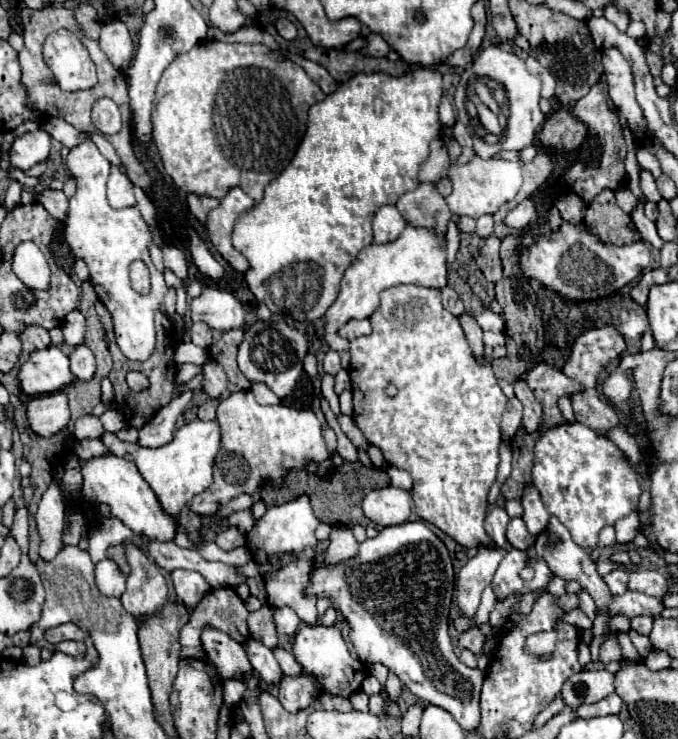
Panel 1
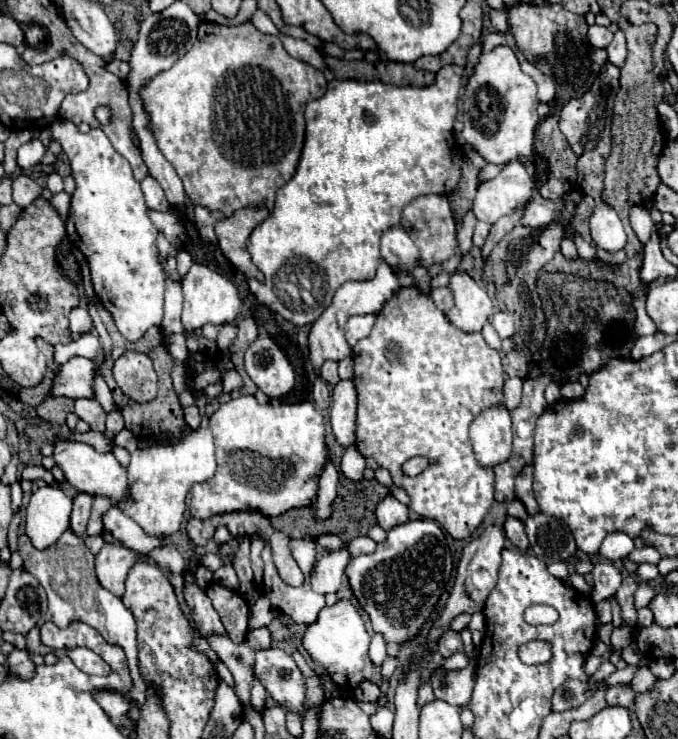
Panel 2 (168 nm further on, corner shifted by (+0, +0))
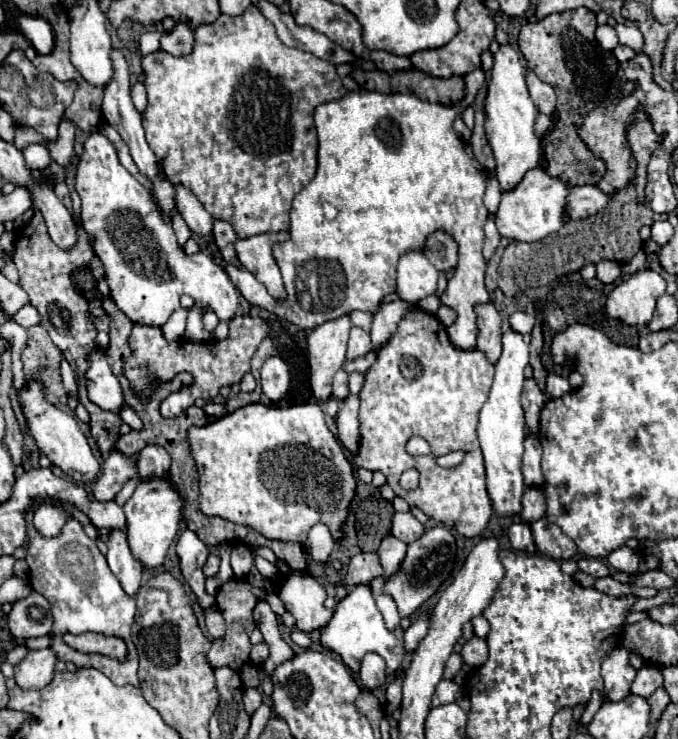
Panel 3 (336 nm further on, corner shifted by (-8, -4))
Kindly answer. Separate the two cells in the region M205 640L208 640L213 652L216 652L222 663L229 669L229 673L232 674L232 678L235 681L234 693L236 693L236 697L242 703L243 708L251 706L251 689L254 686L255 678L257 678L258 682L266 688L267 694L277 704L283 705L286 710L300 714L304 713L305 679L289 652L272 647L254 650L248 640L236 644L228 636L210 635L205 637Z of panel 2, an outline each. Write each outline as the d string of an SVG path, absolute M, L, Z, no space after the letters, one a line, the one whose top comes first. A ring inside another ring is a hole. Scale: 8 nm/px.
M210 635L205 640L232 674L234 693L243 708L251 706L251 689L255 681L255 650L252 645L248 640L236 644L228 636L219 635Z
M280 648L255 650L255 678L286 710L303 714L304 678L291 654Z

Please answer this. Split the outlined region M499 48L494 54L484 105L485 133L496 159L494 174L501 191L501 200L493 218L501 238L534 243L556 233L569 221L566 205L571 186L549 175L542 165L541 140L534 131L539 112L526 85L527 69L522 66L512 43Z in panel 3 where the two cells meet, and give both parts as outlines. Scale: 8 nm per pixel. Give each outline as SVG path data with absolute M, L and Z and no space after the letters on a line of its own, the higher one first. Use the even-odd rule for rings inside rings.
M511 44L500 45L494 54L494 66L487 82L485 108L485 133L491 151L496 159L495 177L501 192L512 191L522 181L530 169L542 165L542 146L540 137L534 131L538 108L532 102L525 81L527 69L522 66L520 56Z
M544 165L530 169L512 191L501 192L501 200L493 216L501 238L534 243L559 231L569 221L566 210L571 186L558 177L552 177Z

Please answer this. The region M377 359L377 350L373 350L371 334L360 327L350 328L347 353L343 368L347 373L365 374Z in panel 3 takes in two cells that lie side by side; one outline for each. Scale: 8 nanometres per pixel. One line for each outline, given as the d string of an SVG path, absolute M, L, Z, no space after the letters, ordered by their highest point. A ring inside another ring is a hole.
M351 326L345 360L354 361L354 359L364 357L372 350L371 334L363 331L360 327Z
M372 350L364 357L354 359L354 361L347 361L343 363L343 368L347 373L359 372L365 374L372 366L372 363L377 359L377 350Z

